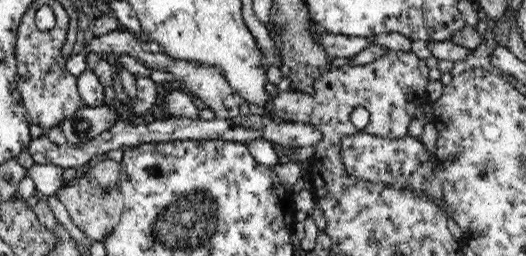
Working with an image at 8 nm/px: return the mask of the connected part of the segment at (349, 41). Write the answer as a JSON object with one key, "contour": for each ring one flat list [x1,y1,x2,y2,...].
{"contour":[[315,27,315,29,317,29,315,33,317,33,319,43,323,45,323,49,330,57,349,59,357,52,363,52,365,48,373,45,373,41,369,37,337,35,321,30,319,27]]}

